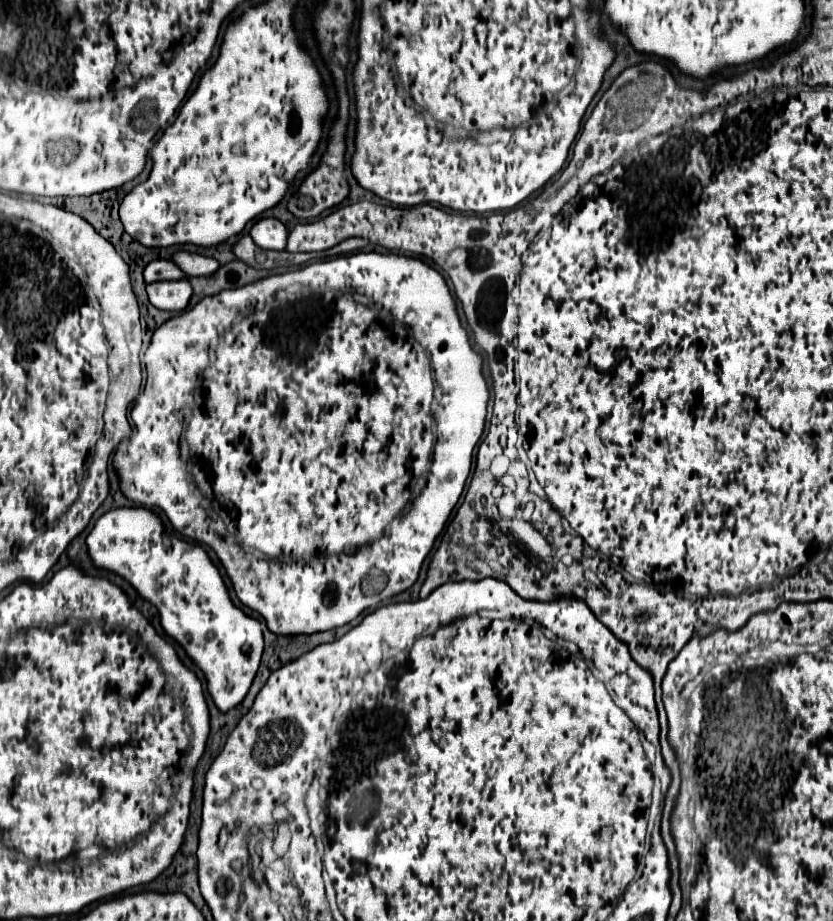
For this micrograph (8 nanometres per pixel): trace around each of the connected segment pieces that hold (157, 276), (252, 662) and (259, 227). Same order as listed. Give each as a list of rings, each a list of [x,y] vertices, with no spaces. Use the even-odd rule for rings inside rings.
[[[157,259],[145,265],[143,279],[145,283],[155,283],[155,281],[165,281],[165,279],[185,279],[185,275],[173,261]]]
[[[121,507],[107,511],[103,517],[99,517],[93,531],[87,535],[85,543],[89,557],[97,569],[105,569],[109,573],[123,577],[127,583],[131,583],[131,587],[137,591],[141,599],[157,607],[163,631],[171,639],[175,639],[185,649],[187,657],[203,671],[207,679],[207,691],[215,707],[221,713],[227,713],[229,709],[237,707],[245,699],[253,683],[253,677],[259,669],[259,661],[263,653],[263,633],[257,619],[247,617],[241,609],[237,609],[231,603],[223,577],[219,575],[219,569],[211,563],[209,555],[199,545],[169,535],[153,511],[139,507],[135,509]]]
[[[263,217],[263,219],[259,219],[251,227],[249,235],[255,241],[255,245],[261,247],[261,249],[283,251],[285,243],[287,243],[287,227],[279,219],[275,219],[275,217]]]

